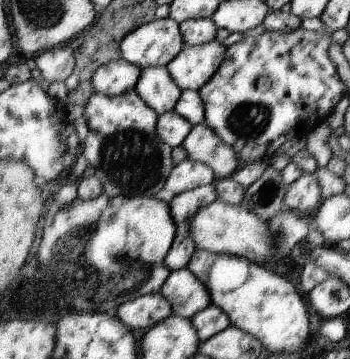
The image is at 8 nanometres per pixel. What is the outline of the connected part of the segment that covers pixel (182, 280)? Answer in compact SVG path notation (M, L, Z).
M187 269L171 271L160 294L170 303L172 315L191 319L210 303L207 288Z

